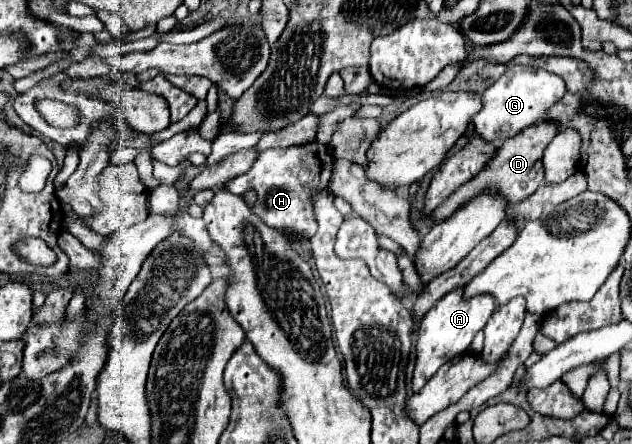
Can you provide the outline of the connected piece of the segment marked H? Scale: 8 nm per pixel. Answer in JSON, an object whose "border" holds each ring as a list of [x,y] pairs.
{"border":[[[314,141],[314,143],[294,145],[286,149],[266,149],[258,155],[250,171],[230,181],[226,189],[236,195],[242,195],[246,189],[254,189],[258,193],[258,199],[252,211],[268,227],[284,231],[286,235],[292,235],[292,237],[310,239],[318,229],[312,195],[314,195],[314,189],[328,187],[332,171],[334,171],[334,157],[330,149],[322,143]]]}

